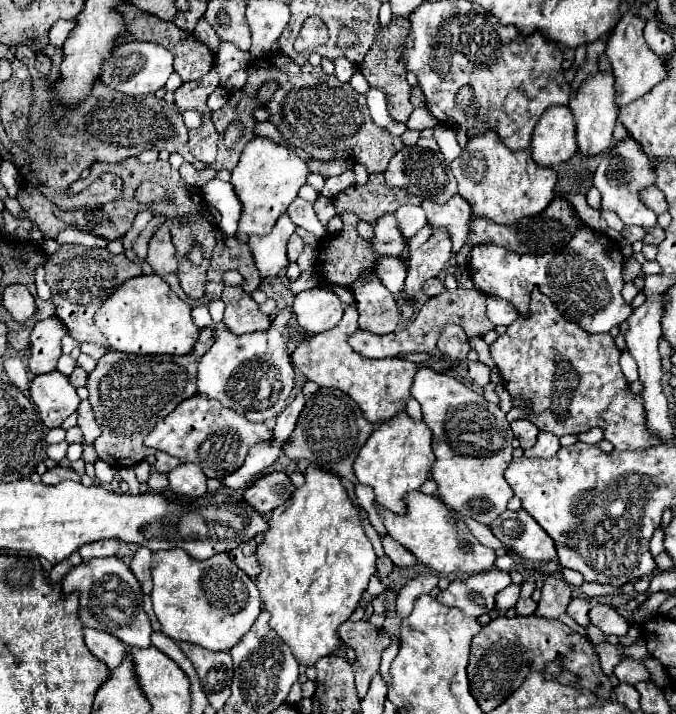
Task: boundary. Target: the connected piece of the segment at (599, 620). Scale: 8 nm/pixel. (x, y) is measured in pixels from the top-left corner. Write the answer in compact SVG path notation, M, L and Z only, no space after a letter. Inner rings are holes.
M594 605L590 609L590 623L594 623L604 635L626 635L630 623L610 605Z

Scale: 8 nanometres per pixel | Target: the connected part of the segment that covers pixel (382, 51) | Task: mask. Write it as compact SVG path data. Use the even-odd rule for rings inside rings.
M392 17L390 25L382 25L378 29L378 35L374 37L370 53L366 55L366 59L358 67L360 73L366 77L366 81L386 95L386 103L388 103L390 115L396 121L402 121L402 123L406 123L410 113L414 111L414 107L410 103L410 85L406 81L404 61L402 61L402 55L400 55L400 49L398 49L398 45L404 41L408 31L410 31L410 21L406 17Z

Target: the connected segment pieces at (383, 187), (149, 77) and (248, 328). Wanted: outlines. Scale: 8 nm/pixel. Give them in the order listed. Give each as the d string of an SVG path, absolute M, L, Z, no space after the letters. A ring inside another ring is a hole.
M370 175L364 185L354 185L332 197L338 215L344 211L356 213L363 221L376 221L386 213L394 213L400 205L420 205L420 199L406 189L394 189L384 183L384 175Z
M126 41L118 43L112 49L112 55L102 63L102 77L100 81L114 91L126 95L148 95L156 93L168 81L172 73L172 53L156 43L140 43L140 41Z
M226 287L222 291L222 301L226 303L224 325L236 335L266 331L272 323L272 319L260 311L258 303L242 287Z

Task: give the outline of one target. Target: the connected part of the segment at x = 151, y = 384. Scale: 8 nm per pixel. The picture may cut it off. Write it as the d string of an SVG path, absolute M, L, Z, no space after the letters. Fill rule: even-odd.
M204 327L190 355L132 355L120 351L108 351L88 377L90 405L94 409L96 421L102 435L94 441L98 457L114 469L132 467L146 457L154 455L154 469L170 471L180 461L170 461L170 455L142 445L142 439L154 429L154 425L174 411L184 399L196 393L196 367L200 357L212 347L214 329Z

